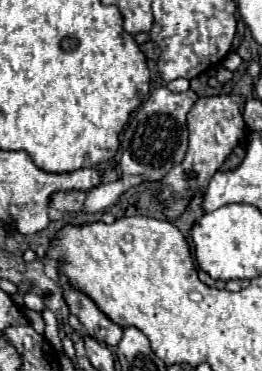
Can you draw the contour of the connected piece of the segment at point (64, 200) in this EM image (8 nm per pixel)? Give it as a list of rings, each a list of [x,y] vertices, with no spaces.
[[[54,191],[50,195],[50,207],[62,213],[80,213],[84,199],[86,199],[84,191]]]

